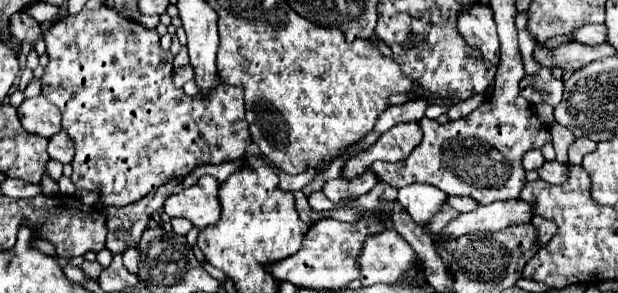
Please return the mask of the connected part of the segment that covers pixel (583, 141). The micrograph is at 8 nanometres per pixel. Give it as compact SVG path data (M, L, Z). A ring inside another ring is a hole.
M577 138L571 148L569 148L569 164L581 164L583 156L595 150L595 142L591 142L589 138Z

